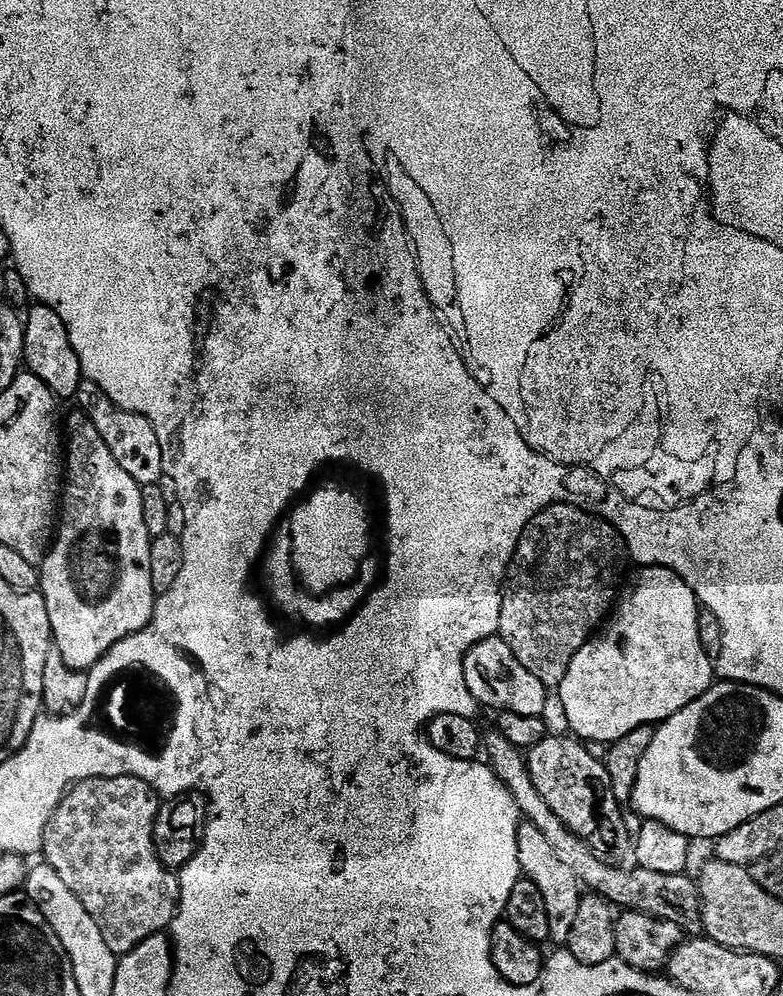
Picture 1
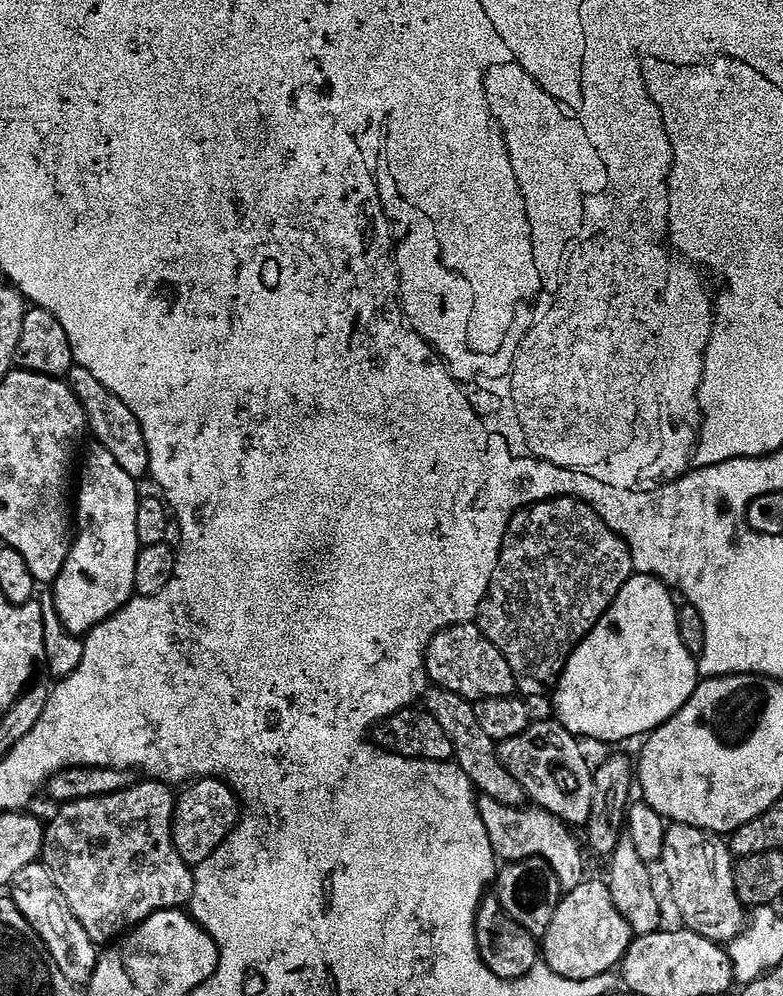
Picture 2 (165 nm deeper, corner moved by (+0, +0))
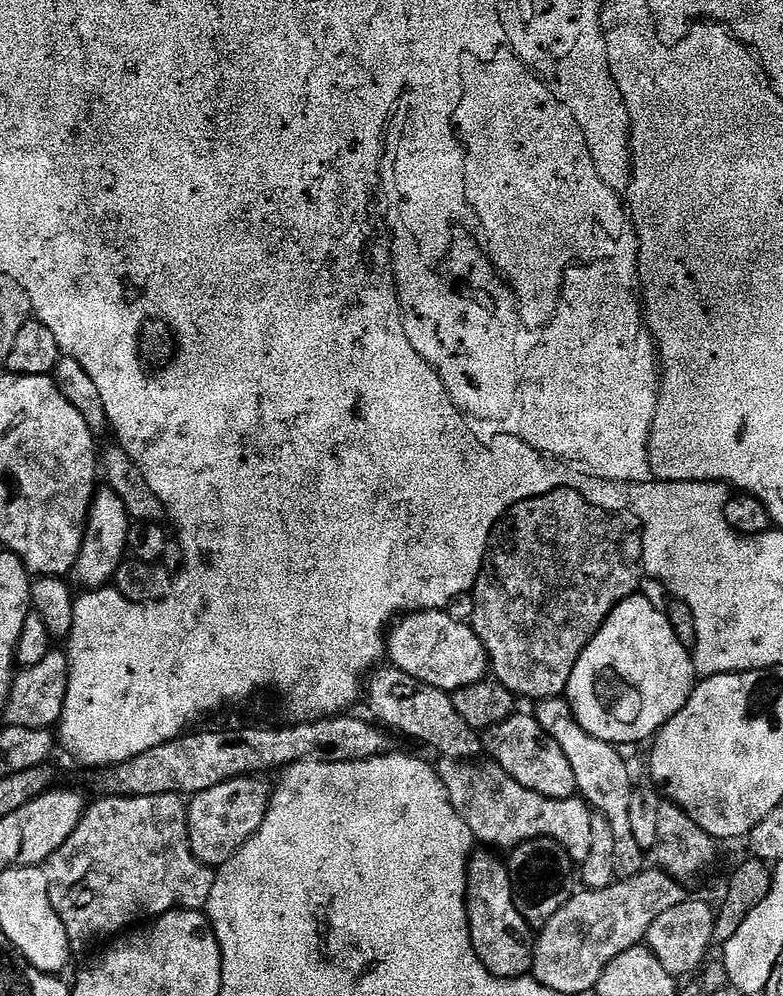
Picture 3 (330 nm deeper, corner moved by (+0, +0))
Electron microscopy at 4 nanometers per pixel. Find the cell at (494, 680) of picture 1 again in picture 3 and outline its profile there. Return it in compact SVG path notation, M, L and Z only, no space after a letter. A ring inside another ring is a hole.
M409 612L395 621L386 636L386 656L391 667L449 694L462 690L462 686L474 686L490 672L490 657L476 629L471 623L455 620L450 613Z

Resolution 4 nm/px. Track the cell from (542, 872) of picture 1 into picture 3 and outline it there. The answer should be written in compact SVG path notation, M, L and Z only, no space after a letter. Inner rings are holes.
M444 760L438 771L450 802L458 810L462 822L470 826L473 837L484 843L481 845L511 850L522 842L545 836L560 843L573 864L581 866L586 862L594 812L583 799L546 798L514 782L500 764L480 763L476 760Z

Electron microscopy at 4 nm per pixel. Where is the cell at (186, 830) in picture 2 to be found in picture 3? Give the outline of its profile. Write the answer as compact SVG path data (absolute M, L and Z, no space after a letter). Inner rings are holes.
M243 776L210 786L210 790L202 790L191 797L188 804L188 833L198 862L213 870L219 869L221 864L230 862L230 858L234 858L241 846L260 829L268 816L268 803L272 800L269 785L267 788L262 781L260 778Z

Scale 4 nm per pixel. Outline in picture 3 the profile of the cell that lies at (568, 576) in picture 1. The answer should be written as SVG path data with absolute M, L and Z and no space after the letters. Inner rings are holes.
M553 487L546 494L535 496L529 500L523 500L520 504L515 504L508 511L507 516L500 521L494 532L494 539L490 544L490 551L485 559L484 568L480 571L480 577L476 579L474 597L476 596L476 609L472 612L470 623L476 629L478 638L486 646L490 657L490 672L506 690L510 690L517 698L524 696L531 702L541 700L555 700L563 697L568 690L570 674L574 674L574 666L586 650L586 646L598 634L598 630L606 622L608 615L614 611L617 606L627 597L637 591L640 579L645 579L644 571L644 542L639 535L636 536L628 528L623 528L619 524L617 517L613 513L599 509L598 506L592 505L584 497L583 491L572 488L555 488Z

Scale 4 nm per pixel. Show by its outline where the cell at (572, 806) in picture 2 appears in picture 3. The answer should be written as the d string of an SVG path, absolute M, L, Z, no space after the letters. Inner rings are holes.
M514 714L506 722L498 722L498 726L483 733L484 752L492 755L489 756L491 763L500 764L502 770L506 770L514 782L526 786L526 790L534 790L546 798L573 799L578 792L576 775L566 754L562 754L562 746L542 730L535 715L520 715Z

